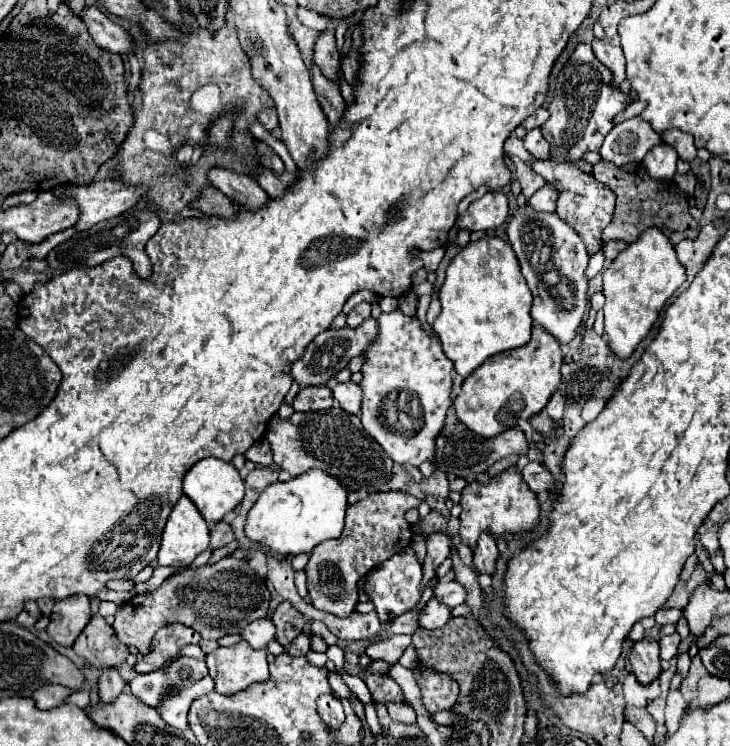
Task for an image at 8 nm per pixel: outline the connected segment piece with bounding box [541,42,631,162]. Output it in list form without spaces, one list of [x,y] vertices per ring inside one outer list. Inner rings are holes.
[[[577,44],[569,62],[557,76],[553,100],[549,104],[549,120],[541,126],[545,140],[551,144],[551,160],[577,162],[585,152],[599,150],[605,134],[613,130],[615,116],[631,104],[631,96],[613,88],[613,74],[597,62],[591,44]]]

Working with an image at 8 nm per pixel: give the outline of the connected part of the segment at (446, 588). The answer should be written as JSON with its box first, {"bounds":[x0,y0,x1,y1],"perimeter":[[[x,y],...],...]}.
{"bounds":[433,574,465,608],"perimeter":[[[449,574],[443,576],[443,578],[439,578],[439,584],[433,588],[433,596],[441,604],[445,604],[449,608],[465,602],[465,590],[463,590],[463,586],[459,586],[455,580],[451,580]]]}

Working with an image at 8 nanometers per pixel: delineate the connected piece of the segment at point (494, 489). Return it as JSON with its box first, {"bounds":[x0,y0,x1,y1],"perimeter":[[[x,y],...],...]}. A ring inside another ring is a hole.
{"bounds":[459,466,539,546],"perimeter":[[[509,466],[499,476],[491,478],[491,482],[469,482],[461,492],[461,528],[459,536],[465,544],[477,546],[477,538],[481,532],[489,532],[493,538],[501,538],[505,532],[523,532],[531,530],[539,522],[539,502],[537,496],[525,486],[521,472],[515,466]]]}

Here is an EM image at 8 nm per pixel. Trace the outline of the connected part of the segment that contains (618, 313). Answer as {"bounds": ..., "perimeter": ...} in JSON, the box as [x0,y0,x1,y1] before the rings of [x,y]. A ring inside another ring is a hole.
{"bounds":[603,226,685,358],"perimeter":[[[653,226],[629,244],[605,270],[603,270],[603,296],[605,296],[605,332],[609,334],[609,348],[627,358],[637,344],[647,336],[661,308],[673,296],[673,292],[685,282],[685,268],[675,256],[675,248],[665,234]]]}

